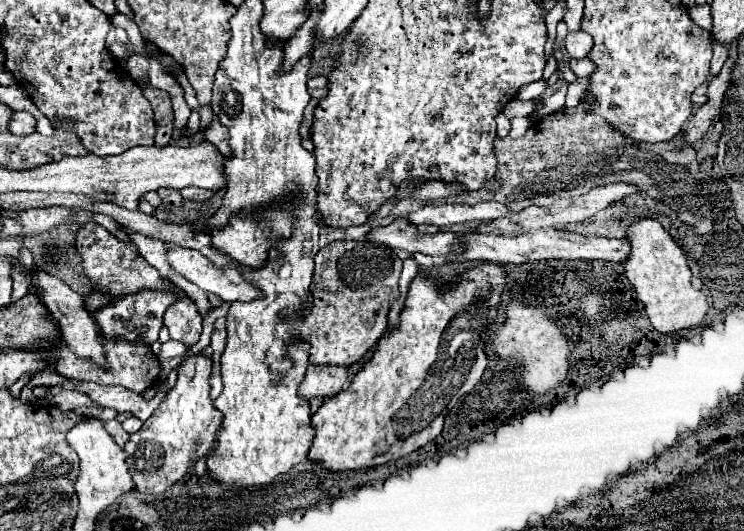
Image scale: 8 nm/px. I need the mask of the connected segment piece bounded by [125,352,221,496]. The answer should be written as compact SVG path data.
M189 354L179 366L177 384L167 392L157 412L143 422L143 428L131 434L125 444L129 474L133 476L135 488L149 496L161 496L169 486L179 482L189 472L189 460L211 454L215 432L219 428L221 412L211 400L211 370L213 358Z

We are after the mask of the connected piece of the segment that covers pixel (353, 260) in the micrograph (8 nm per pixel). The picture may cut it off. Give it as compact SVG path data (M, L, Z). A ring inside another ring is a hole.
M335 240L317 252L311 282L313 312L293 330L297 338L311 342L309 362L351 366L373 348L387 330L391 306L401 296L397 286L401 268L401 256L369 242Z

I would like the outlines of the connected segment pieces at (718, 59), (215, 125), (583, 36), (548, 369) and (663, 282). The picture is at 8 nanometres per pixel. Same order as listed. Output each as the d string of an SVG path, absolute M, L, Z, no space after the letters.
M713 42L713 60L711 60L711 74L719 74L723 62L727 58L727 46L721 46L721 42Z
M213 114L209 126L205 126L205 128L201 130L201 134L203 134L203 140L215 144L215 146L223 152L225 158L231 156L231 154L229 154L229 152L231 152L231 150L229 150L229 132L225 130L225 126L221 126L221 122L217 120L215 114Z
M583 30L567 34L565 48L567 48L567 52L573 58L587 58L589 52L591 52L591 48L593 48L593 38L587 32L583 32Z
M513 300L507 306L505 316L505 324L497 328L491 340L491 350L501 358L513 358L523 368L523 384L537 394L561 384L569 370L569 348L561 328L547 318L541 308L519 300Z
M651 216L637 218L627 226L625 240L631 246L629 256L623 260L625 278L633 284L655 330L667 334L701 324L709 308L707 298L703 292L693 288L687 258L661 222Z

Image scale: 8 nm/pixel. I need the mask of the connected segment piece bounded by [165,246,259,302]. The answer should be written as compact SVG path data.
M173 246L167 248L169 266L185 276L189 282L197 284L205 292L217 294L225 302L253 300L259 298L259 290L247 284L235 270L217 270L199 250Z

